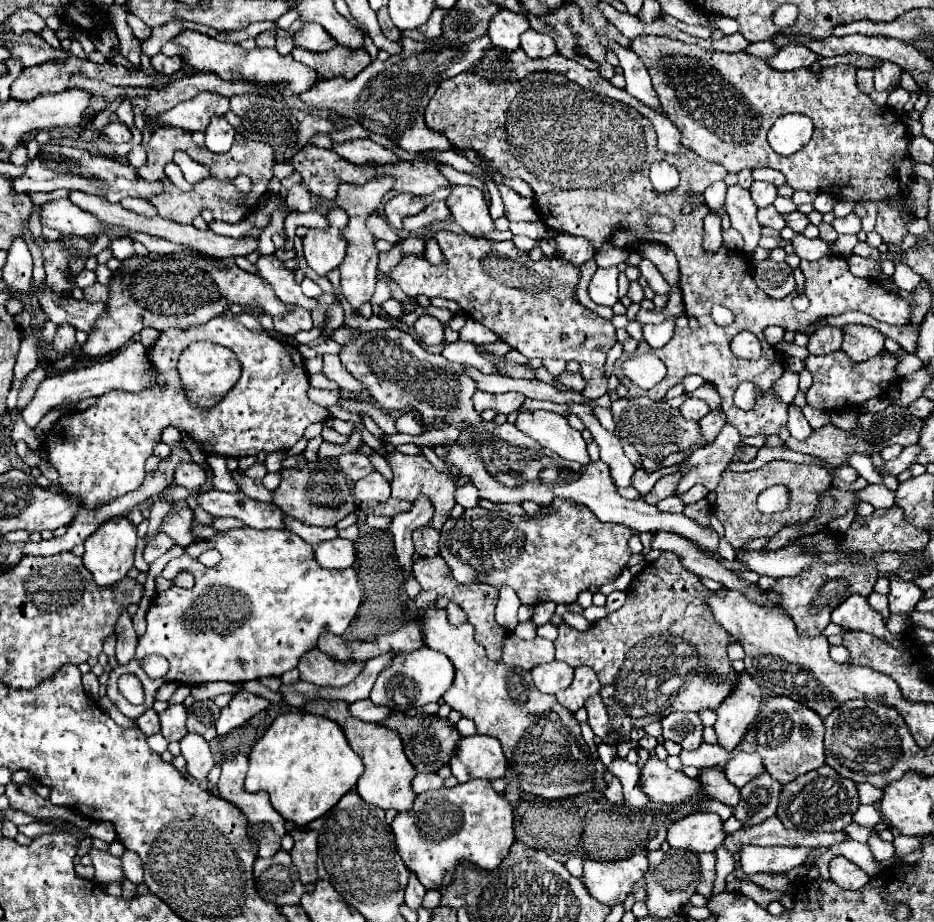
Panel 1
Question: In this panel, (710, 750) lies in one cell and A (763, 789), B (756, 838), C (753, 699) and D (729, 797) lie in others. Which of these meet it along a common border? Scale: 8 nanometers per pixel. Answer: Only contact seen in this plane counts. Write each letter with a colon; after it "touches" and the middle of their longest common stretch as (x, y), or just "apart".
A: apart
B: apart
C: touches (722, 749)
D: touches (709, 766)

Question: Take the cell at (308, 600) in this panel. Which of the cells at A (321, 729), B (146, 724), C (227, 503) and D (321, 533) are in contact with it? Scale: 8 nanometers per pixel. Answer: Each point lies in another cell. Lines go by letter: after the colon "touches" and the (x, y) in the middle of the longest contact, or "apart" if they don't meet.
A: apart
B: touches (143, 712)
C: touches (262, 529)
D: touches (299, 537)

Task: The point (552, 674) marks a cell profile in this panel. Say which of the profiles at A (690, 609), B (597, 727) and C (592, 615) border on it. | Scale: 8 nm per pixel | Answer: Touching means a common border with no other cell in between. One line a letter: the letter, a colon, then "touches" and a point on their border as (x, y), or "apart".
A: touches (565, 663)
B: apart
C: apart

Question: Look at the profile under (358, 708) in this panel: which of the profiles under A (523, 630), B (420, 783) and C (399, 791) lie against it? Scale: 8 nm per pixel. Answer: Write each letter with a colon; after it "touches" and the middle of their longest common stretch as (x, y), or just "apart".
A: apart
B: apart
C: touches (361, 718)

